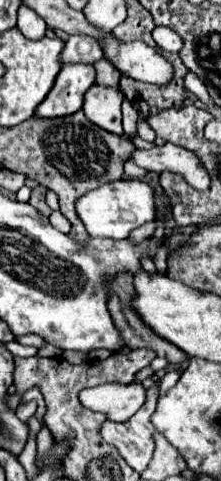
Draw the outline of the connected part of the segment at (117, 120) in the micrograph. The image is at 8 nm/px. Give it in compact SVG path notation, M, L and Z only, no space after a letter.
M95 84L85 94L83 112L93 124L97 124L113 134L123 134L121 102L123 102L121 90L113 90L113 88Z

